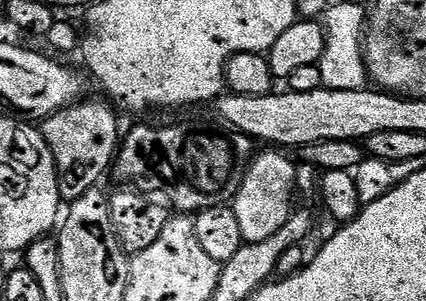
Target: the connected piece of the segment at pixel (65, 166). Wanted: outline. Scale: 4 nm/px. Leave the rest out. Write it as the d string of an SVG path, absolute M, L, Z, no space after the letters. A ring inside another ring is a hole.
M103 98L87 99L63 107L42 123L44 140L56 162L60 198L64 201L82 197L99 184L96 182L107 171L109 174L122 142L122 130L116 124L115 113L107 107L109 104Z

